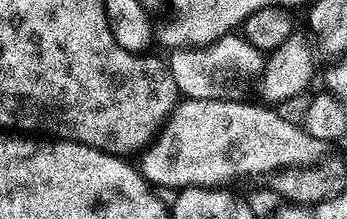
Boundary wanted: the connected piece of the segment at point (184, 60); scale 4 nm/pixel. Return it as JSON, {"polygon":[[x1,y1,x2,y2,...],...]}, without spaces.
{"polygon":[[227,33,221,39,204,48,177,48,168,57,170,72,177,82,180,95,191,100,232,100,238,99,239,82,253,76,258,77,266,64,264,53,257,50,241,34]]}

